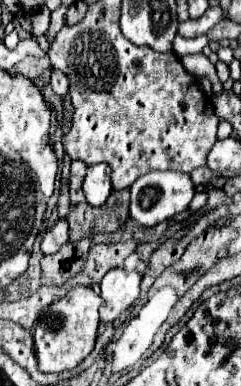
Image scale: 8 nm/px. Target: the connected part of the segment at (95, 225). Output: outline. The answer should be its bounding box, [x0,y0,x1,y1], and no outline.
[67,160,129,242]

